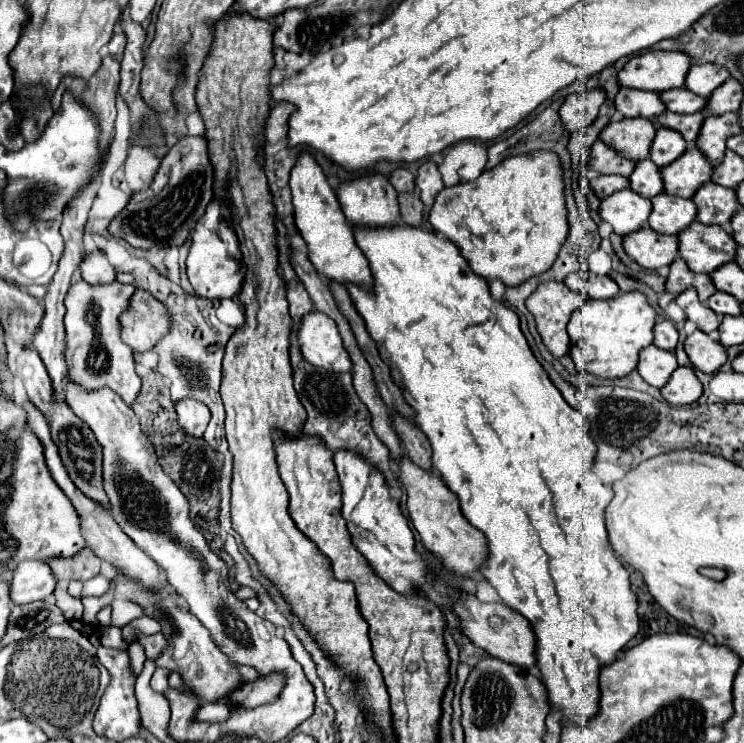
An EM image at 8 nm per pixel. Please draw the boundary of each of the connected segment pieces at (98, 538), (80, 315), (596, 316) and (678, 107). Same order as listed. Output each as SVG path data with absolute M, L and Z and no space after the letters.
M25 402L23 408L25 408L27 418L29 418L29 428L39 436L39 440L41 440L43 446L45 446L45 460L47 460L47 466L49 466L49 470L51 470L53 480L59 484L59 488L65 492L65 496L71 500L73 508L77 510L79 524L81 524L81 534L83 534L87 546L93 548L93 552L95 552L101 560L109 562L115 570L119 570L119 572L131 576L133 580L145 584L149 590L171 592L171 588L169 588L169 584L165 582L165 578L161 576L161 570L157 568L157 564L155 564L145 552L141 552L141 550L133 544L133 540L129 540L129 536L117 526L117 522L113 520L113 516L111 516L107 510L103 510L99 504L93 504L93 500L89 500L87 496L81 496L81 492L77 492L77 486L69 480L69 474L65 472L65 466L61 464L57 446L53 444L53 440L51 440L51 436L49 436L49 426L45 424L45 416L41 416L41 412L37 412L37 408L33 408L33 404L29 404L29 402Z
M79 280L69 288L65 298L65 362L67 362L67 378L73 384L79 384L85 390L99 390L103 386L111 388L119 398L131 406L141 388L141 378L135 374L133 350L123 344L119 338L117 316L129 304L129 296L135 292L133 284L87 284Z
M621 292L613 300L585 300L579 310L573 312L567 332L571 338L571 358L577 372L593 374L599 378L623 378L637 366L641 348L653 340L655 310L647 304L641 292Z
M673 88L667 92L661 92L661 102L665 104L665 108L669 112L677 112L677 114L693 114L699 112L705 106L705 98L689 92L687 88Z

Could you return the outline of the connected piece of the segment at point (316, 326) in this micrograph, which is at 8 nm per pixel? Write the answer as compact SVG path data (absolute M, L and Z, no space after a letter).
M319 310L307 312L297 328L297 340L305 362L337 374L351 370L351 360L343 348L337 324L327 314Z

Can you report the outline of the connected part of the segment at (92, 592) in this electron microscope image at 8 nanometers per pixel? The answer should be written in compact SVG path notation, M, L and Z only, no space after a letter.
M97 574L97 576L83 582L81 596L83 598L85 596L103 596L103 594L107 594L107 590L109 590L109 580L103 574Z

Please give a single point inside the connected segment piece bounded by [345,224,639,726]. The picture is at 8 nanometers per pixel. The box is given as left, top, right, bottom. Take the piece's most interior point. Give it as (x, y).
(519, 459)

